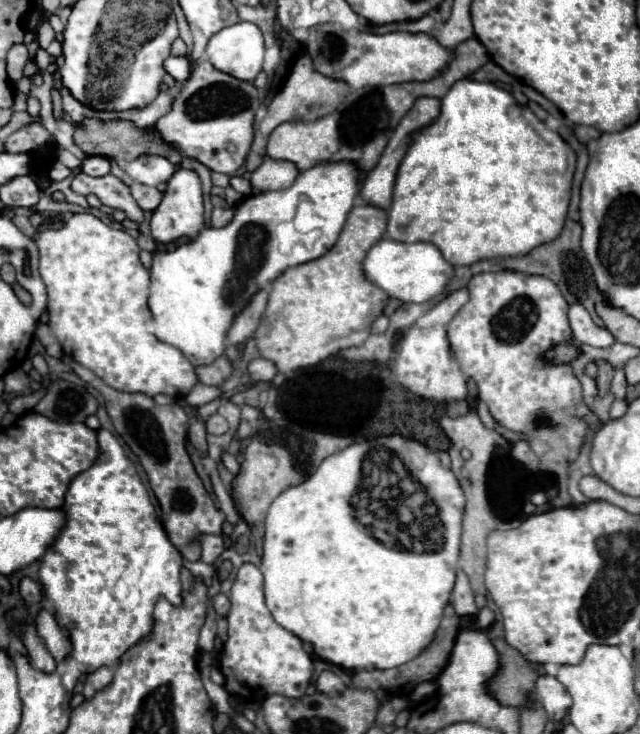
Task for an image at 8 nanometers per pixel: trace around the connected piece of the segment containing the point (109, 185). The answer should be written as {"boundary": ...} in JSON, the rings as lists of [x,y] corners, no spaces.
{"boundary":[[[79,172],[73,178],[71,190],[81,194],[81,196],[95,194],[101,200],[101,204],[105,204],[109,208],[123,210],[127,214],[127,218],[133,222],[143,222],[143,210],[133,200],[131,190],[113,174],[101,176],[101,178],[91,178],[91,176]]]}

